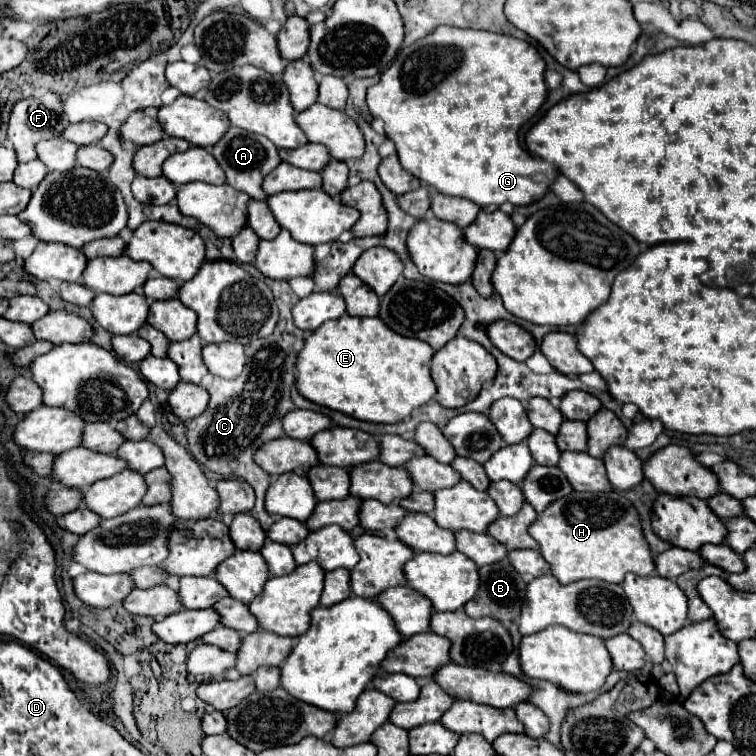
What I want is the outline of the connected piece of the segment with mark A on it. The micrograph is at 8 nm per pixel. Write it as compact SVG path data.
M230 127L224 133L224 137L210 149L210 153L222 167L222 171L226 175L226 183L230 187L250 195L252 199L266 199L266 193L262 191L262 181L264 181L266 173L270 173L280 163L278 149L274 145L270 145L270 141L266 141L266 137L238 129L238 127Z

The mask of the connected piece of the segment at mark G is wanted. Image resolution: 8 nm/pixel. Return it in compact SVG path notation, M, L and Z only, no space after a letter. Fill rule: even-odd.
M440 25L432 33L428 33L422 41L416 41L408 49L402 47L396 53L396 57L390 63L390 67L380 75L380 81L366 91L366 105L368 105L370 115L374 119L382 119L384 121L384 133L386 133L386 137L390 141L394 141L400 165L408 173L412 173L416 179L420 179L422 183L434 187L442 195L466 197L466 199L474 201L480 207L486 207L486 205L492 205L492 203L494 205L512 203L514 207L522 207L522 205L530 205L532 201L544 197L544 193L550 189L552 181L556 179L556 167L552 163L546 163L544 159L528 155L528 151L524 151L520 147L520 143L518 143L518 129L528 119L532 119L536 115L536 111L542 107L542 103L546 101L548 89L546 89L546 83L544 83L544 71L546 71L546 63L540 57L538 49L528 45L526 41L520 41L520 39L514 39L514 37L506 37L506 35L500 35L500 33L490 33L490 31L476 31L476 29L460 29L460 27ZM538 173L542 175L542 181L534 179Z

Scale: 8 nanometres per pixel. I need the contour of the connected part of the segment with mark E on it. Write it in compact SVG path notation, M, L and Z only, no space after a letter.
M344 315L334 321L326 321L312 335L304 339L304 347L296 361L296 389L298 393L332 411L340 411L348 417L372 423L398 423L410 413L430 401L436 395L436 385L430 377L430 359L434 349L426 341L402 337L388 329L380 317L350 317Z

